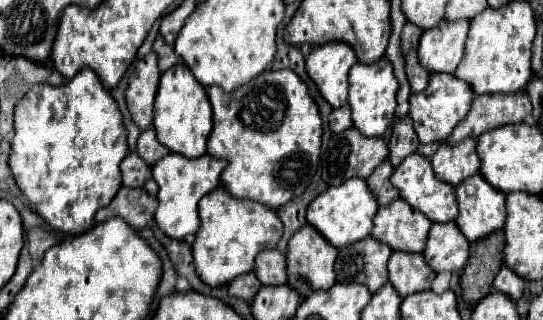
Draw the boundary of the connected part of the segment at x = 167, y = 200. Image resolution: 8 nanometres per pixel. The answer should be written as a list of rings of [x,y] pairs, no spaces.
[[[168,154],[162,160],[158,160],[158,164],[152,166],[152,176],[158,184],[158,208],[154,220],[166,236],[170,236],[172,240],[184,240],[186,236],[192,236],[198,230],[200,226],[198,202],[202,196],[218,188],[220,174],[226,168],[226,164],[228,164],[226,160],[212,158],[208,154],[200,158],[184,158],[178,154]]]

